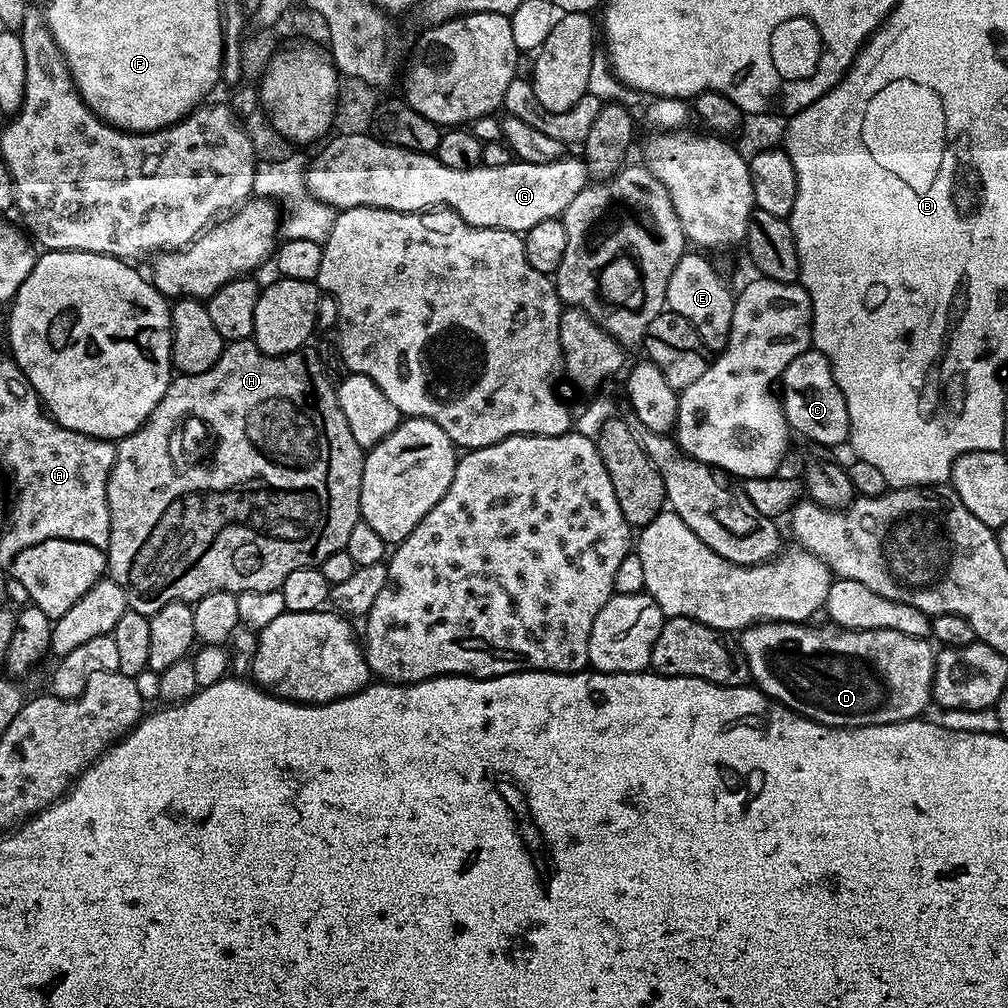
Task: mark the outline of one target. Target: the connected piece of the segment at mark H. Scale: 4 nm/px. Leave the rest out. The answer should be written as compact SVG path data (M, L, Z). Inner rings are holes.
M249 338L249 339L247 339L247 340L230 340L230 341L227 341L227 343L225 343L225 346L224 346L224 349L223 349L223 350L222 350L222 354L221 354L221 355L220 355L220 357L219 357L219 358L218 358L218 362L214 362L214 366L210 366L210 370L202 370L202 374L190 374L190 375L189 375L189 376L185 376L185 375L183 375L183 374L180 374L180 375L177 375L177 376L176 376L176 377L175 377L175 379L173 379L173 381L172 381L172 383L171 383L171 384L169 384L169 386L168 386L168 395L166 395L166 396L164 396L164 397L162 397L162 399L160 399L160 401L159 401L159 402L158 402L158 406L157 406L157 407L156 407L156 408L155 408L155 410L153 410L153 412L152 412L152 414L151 414L151 416L150 416L150 417L149 417L149 419L148 419L148 420L147 420L147 421L145 421L145 422L144 422L144 423L143 423L143 424L142 424L142 425L141 425L141 427L140 427L140 428L139 428L139 430L138 430L138 431L134 431L134 432L132 432L132 433L131 433L131 434L130 434L130 435L128 435L128 436L126 436L126 437L124 437L124 439L123 439L123 440L121 440L121 441L119 441L119 443L117 443L117 444L116 444L116 457L115 457L115 458L114 458L114 466L113 466L113 467L112 467L112 469L111 469L111 470L110 470L110 478L109 478L109 479L108 479L108 485L107 485L107 486L106 486L106 502L107 502L107 503L108 503L108 509L109 509L109 510L110 510L110 546L109 546L109 547L108 547L108 566L107 566L107 569L106 569L106 572L107 572L107 575L108 575L108 576L109 576L109 577L110 577L110 578L111 578L111 580L113 580L113 581L114 581L114 582L118 582L118 586L120 586L120 587L121 587L121 588L122 588L122 594L126 594L126 602L127 602L127 603L128 603L128 606L129 606L129 609L131 609L131 611L134 611L134 612L137 612L137 613L138 613L138 614L142 614L142 615L143 615L143 616L146 616L146 617L150 617L150 616L152 616L152 615L153 615L153 614L154 614L154 613L155 613L155 612L157 612L157 611L158 611L158 610L162 610L162 606L170 606L170 602L178 602L178 601L179 601L179 600L180 600L180 601L182 601L182 602L183 602L183 604L192 604L192 603L193 603L193 602L195 602L195 601L197 601L197 600L200 600L200 599L201 599L201 598L202 598L202 597L204 597L204 596L205 596L205 595L206 595L206 594L210 594L210 593L211 593L211 592L234 592L234 593L238 593L238 592L249 592L249 591L250 591L250 590L278 590L278 589L280 589L280 587L281 587L281 586L282 586L282 582L286 582L286 574L291 574L291 572L293 572L293 570L302 570L302 566L310 566L310 567L311 567L311 568L319 568L319 566L320 566L320 564L321 564L321 563L322 563L322 562L326 562L326 558L330 558L330 554L334 554L334 553L335 553L335 552L343 552L343 551L344 551L344 547L345 547L345 546L346 546L346 538L350 538L350 530L354 530L354 526L355 526L355 525L356 525L356 524L357 524L357 523L358 523L358 522L359 522L359 520L360 520L360 519L361 519L361 518L360 518L360 487L361 487L361 486L362 486L362 470L363 470L363 469L364 469L364 457L365 457L365 455L366 455L366 452L365 452L365 449L362 449L362 448L360 448L360 447L359 447L359 446L358 446L358 442L354 442L354 434L350 434L350 426L349 426L349 424L348 424L348 423L346 423L346 414L342 414L342 406L338 406L338 398L337 398L337 397L336 397L336 390L335 390L335 387L334 387L334 384L333 384L333 381L331 381L331 382L330 382L330 381L328 381L328 380L331 380L331 379L330 379L330 376L329 376L329 373L327 373L327 372L325 372L325 371L324 371L324 367L323 367L323 366L322 366L322 362L321 362L321 361L320 361L320 357L319 357L319 355L317 355L317 353L316 353L316 352L315 352L315 351L312 351L312 352L308 352L308 351L309 351L309 350L301 350L301 351L299 351L299 352L291 352L291 353L290 353L290 354L282 354L282 355L281 355L281 356L271 356L271 355L270 355L270 354L266 354L266 353L265 353L265 352L263 352L263 350L262 350L262 349L261 349L261 348L259 348L259 347L258 347L258 346L257 346L257 344L256 344L256 341L255 341L255 340L253 340L253 339L251 339L251 338ZM176 418L192 418L192 426L194 426L194 430L192 430L192 432L186 432L186 434L188 434L188 452L190 452L190 450L192 450L192 482L162 482L162 478L164 478L164 480L166 480L166 474L164 474L164 470L166 470L166 468L168 468L168 470L170 470L170 466L172 466L172 462L170 462L170 456L166 456L166 454L164 454L164 440L166 440L166 432L164 432L164 430L162 430L162 428L160 428L160 426L162 426L162 424L166 424L166 420L168 420L168 432L170 432L170 430L174 430L174 428L172 428L172 426L176 426Z

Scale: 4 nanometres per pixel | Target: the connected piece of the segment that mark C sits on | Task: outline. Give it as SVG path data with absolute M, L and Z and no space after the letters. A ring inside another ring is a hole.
M809 350L798 354L798 358L794 358L794 362L786 366L778 381L778 399L784 406L788 427L795 435L797 432L798 435L805 436L816 444L825 444L828 448L849 439L848 400L836 385L832 363L820 352Z

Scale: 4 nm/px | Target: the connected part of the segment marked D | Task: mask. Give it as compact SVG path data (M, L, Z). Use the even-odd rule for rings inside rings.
M766 620L763 624L753 624L743 629L739 633L738 643L750 666L750 677L755 687L800 716L831 728L897 724L923 717L927 713L924 711L928 704L933 703L932 679L936 669L936 652L927 639L898 634L898 630L855 632L849 628L827 627L819 628L816 622L791 624L781 620Z

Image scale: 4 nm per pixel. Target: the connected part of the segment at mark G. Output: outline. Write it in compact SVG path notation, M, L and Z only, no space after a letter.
M352 132L349 136L333 135L323 145L325 148L317 154L313 164L311 161L306 172L308 193L315 200L326 202L337 210L381 208L399 212L423 212L443 206L456 212L475 228L497 228L523 234L530 230L530 226L538 226L538 222L563 217L566 206L570 206L570 202L574 202L574 198L578 198L580 191L590 182L588 167L584 165L583 159L576 157L575 160L572 154L565 154L561 160L554 162L531 164L516 160L506 166L481 164L479 168L470 170L453 170L450 166L442 166L435 154L402 150L398 146L383 144L375 135L367 135L363 136L360 132Z

